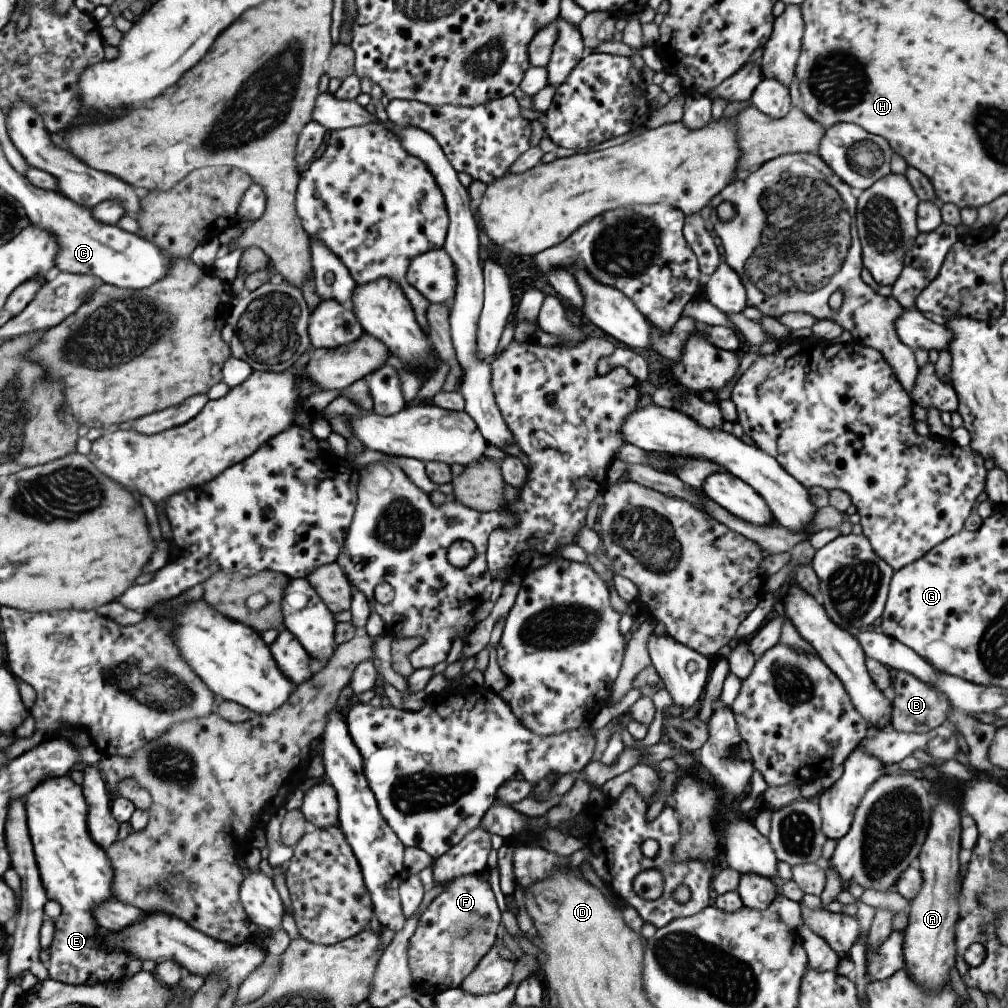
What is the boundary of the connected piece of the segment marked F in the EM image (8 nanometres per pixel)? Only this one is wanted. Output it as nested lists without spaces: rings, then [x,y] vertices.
[[[464,875],[445,884],[447,884],[446,890],[441,892],[441,894],[430,903],[427,909],[422,912],[421,917],[419,918],[417,929],[412,935],[410,941],[410,948],[408,949],[408,964],[411,970],[411,977],[413,978],[413,991],[415,993],[432,995],[433,997],[441,993],[443,990],[453,989],[461,986],[462,981],[476,968],[476,966],[478,966],[480,960],[486,956],[486,953],[495,944],[498,934],[497,930],[501,923],[500,908],[498,908],[496,897],[494,897],[494,892],[490,888],[490,883],[488,883],[486,875]]]

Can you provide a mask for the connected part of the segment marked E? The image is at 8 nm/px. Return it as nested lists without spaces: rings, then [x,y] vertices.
[[[70,774],[56,778],[47,778],[36,785],[25,798],[27,827],[33,844],[33,853],[38,865],[40,878],[49,900],[56,900],[62,907],[62,913],[55,919],[54,938],[48,946],[50,951],[50,979],[66,984],[84,984],[94,982],[116,982],[127,975],[130,956],[124,950],[108,950],[102,938],[103,931],[92,914],[96,905],[114,897],[111,889],[113,868],[106,854],[90,838],[87,825],[88,807],[83,788],[76,784]]]

